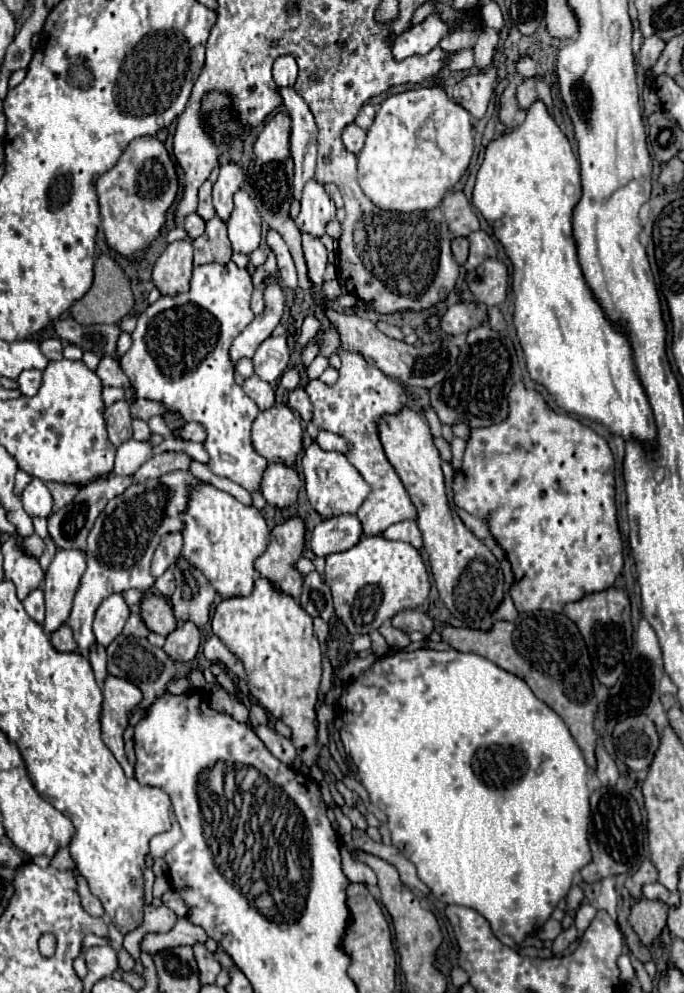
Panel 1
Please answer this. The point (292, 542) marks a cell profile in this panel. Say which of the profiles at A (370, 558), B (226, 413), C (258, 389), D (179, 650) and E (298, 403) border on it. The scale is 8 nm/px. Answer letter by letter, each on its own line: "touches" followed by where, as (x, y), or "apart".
A: apart
B: apart
C: apart
D: apart
E: apart

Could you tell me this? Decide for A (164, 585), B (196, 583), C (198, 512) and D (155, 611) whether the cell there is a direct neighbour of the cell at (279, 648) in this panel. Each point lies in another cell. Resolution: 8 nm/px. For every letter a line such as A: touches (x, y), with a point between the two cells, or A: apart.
A: apart
B: touches (210, 615)
C: touches (242, 594)
D: apart

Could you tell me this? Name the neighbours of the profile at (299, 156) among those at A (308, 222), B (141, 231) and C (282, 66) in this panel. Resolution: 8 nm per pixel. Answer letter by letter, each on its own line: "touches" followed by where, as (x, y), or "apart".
A: touches (303, 188)
B: apart
C: touches (285, 86)

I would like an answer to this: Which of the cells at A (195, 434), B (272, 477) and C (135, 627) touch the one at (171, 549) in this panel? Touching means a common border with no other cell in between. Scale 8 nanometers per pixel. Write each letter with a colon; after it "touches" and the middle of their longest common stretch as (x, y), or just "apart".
A: apart
B: apart
C: apart

